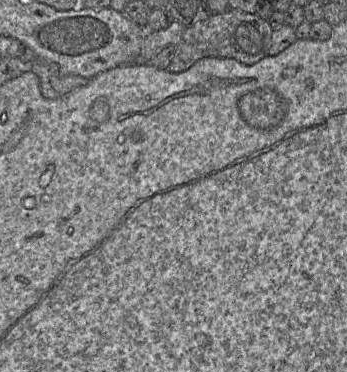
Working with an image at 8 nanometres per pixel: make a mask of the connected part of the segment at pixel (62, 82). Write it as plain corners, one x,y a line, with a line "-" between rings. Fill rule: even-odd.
36,58
30,69
37,75
42,95
47,99
57,99
78,87
86,85
90,79
78,75
64,75
58,64

